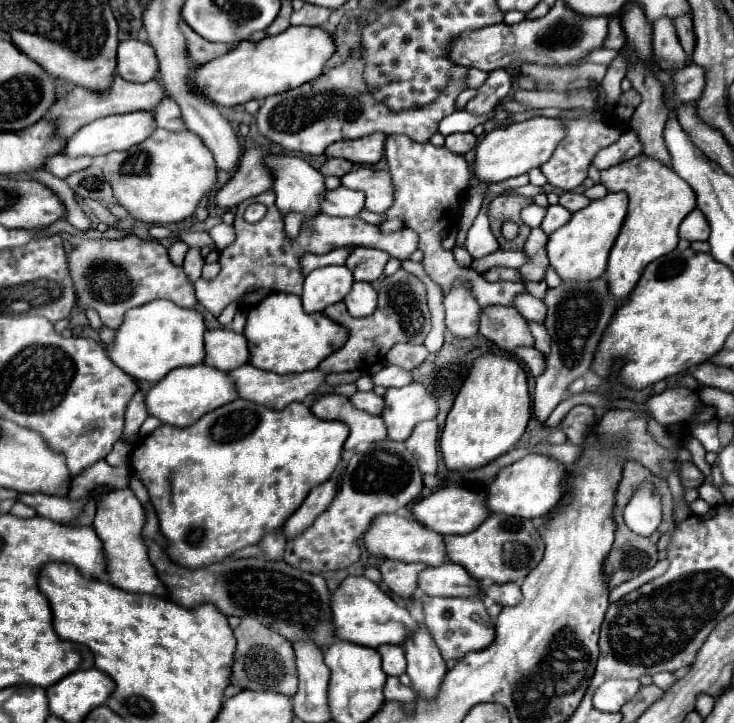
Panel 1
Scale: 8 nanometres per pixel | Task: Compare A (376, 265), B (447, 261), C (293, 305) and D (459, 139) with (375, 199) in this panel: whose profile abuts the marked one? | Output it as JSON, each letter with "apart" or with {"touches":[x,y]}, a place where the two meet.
{"A":"apart","B":{"touches":[393,187]},"C":"apart","D":"apart"}

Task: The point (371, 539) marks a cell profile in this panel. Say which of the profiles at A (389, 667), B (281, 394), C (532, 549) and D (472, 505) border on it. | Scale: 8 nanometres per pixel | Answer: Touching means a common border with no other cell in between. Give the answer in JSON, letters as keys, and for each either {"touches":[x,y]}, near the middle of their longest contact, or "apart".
{"A":"apart","B":"apart","C":{"touches":[444,549]},"D":{"touches":[427,526]}}

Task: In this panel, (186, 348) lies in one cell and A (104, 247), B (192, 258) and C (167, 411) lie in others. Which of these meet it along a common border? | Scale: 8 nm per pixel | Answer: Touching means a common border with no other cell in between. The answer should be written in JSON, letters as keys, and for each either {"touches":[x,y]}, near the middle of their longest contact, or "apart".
{"A":{"touches":[149,302]},"B":"apart","C":{"touches":[172,371]}}

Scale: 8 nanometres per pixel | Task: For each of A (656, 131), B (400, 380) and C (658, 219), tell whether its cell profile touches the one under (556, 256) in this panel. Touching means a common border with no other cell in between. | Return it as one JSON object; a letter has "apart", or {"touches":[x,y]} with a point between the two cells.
{"A":"apart","B":"apart","C":{"touches":[620,227]}}

